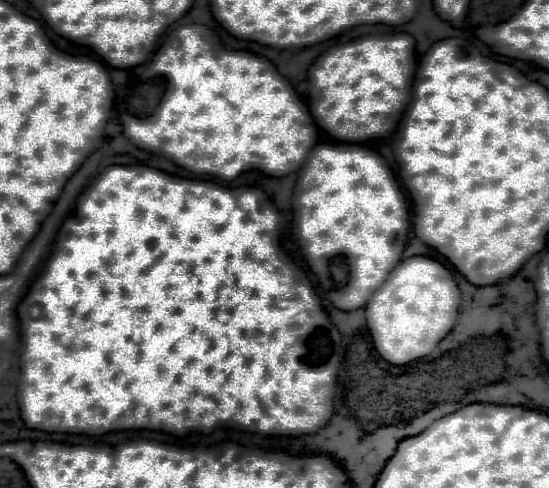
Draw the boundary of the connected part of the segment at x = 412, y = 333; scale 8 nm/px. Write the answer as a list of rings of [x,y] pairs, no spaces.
[[[424,256],[402,260],[366,304],[366,326],[376,352],[380,358],[394,366],[410,364],[428,356],[436,344],[452,330],[458,314],[458,304],[460,292],[444,264]]]

